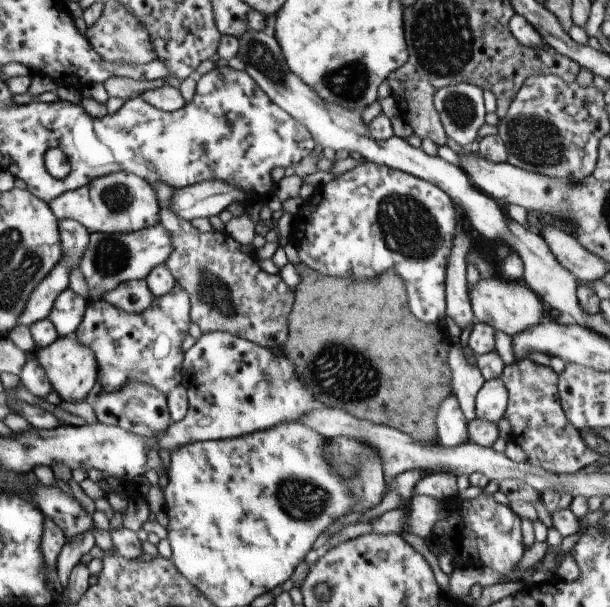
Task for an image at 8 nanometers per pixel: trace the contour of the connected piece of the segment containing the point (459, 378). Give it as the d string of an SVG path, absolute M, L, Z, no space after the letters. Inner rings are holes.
M451 337L450 342L452 344L448 348L447 362L451 371L451 392L467 421L475 420L475 397L485 381L480 370L472 367L462 354L459 338Z

